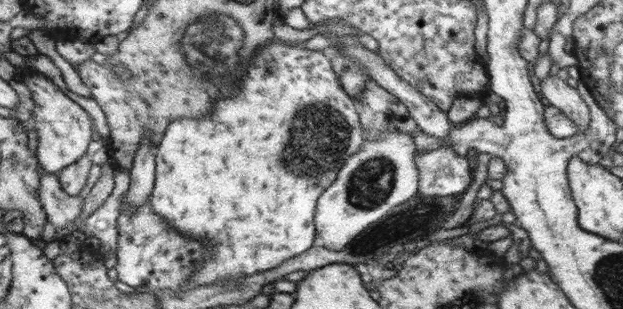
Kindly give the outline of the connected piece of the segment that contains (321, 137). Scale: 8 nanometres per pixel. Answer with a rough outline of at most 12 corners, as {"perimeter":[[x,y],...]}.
{"perimeter":[[273,38],[174,119],[152,210],[190,287],[313,245],[364,140],[322,52]]}

